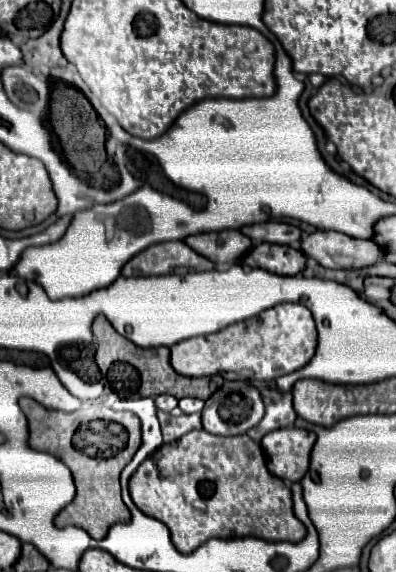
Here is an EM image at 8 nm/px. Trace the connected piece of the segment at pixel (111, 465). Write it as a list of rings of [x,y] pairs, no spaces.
[[[33,398],[19,400],[29,420],[29,444],[35,450],[57,456],[71,470],[77,486],[75,498],[55,516],[55,526],[81,526],[93,540],[105,538],[109,526],[129,522],[131,514],[121,500],[119,474],[141,446],[141,422],[133,412],[115,412],[103,404],[75,410],[71,414],[47,410]]]

